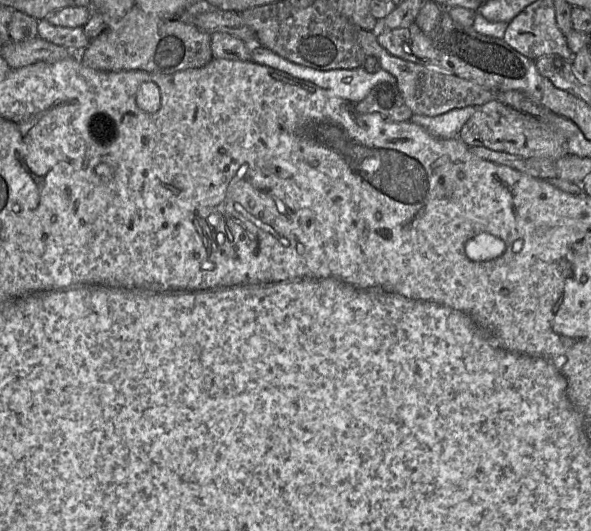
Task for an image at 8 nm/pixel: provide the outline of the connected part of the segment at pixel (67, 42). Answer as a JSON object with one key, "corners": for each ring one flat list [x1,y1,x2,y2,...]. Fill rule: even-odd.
{"corners":[[46,20,38,21,38,35,44,40,63,46,73,53,80,53,91,39,84,33,83,27,62,27,52,25]]}

